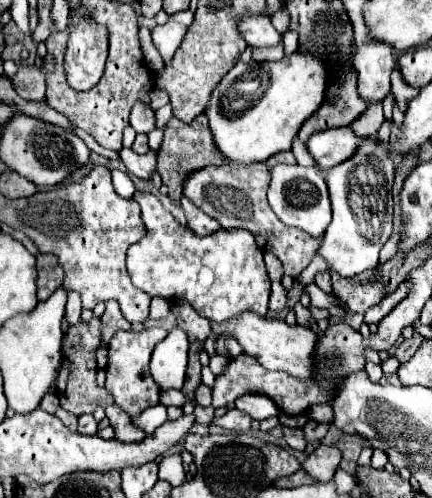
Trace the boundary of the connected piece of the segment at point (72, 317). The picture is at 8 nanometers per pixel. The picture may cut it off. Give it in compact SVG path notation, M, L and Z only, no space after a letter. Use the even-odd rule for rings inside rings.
M69 292L69 300L65 307L65 320L69 326L75 326L75 324L81 324L81 300L75 292Z

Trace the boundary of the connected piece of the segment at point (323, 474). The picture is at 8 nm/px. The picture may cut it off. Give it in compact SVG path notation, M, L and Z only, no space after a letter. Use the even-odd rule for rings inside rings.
M321 444L315 452L311 452L305 458L303 470L319 482L329 482L337 470L339 462L341 462L341 452L335 446Z

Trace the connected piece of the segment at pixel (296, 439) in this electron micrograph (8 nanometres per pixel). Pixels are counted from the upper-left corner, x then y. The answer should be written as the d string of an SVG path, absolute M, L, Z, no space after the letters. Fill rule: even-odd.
M285 428L285 442L295 450L305 450L307 446L301 428Z

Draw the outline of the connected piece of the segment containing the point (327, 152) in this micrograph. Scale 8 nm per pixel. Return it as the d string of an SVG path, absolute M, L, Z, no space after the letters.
M327 128L311 134L307 150L317 162L319 170L325 172L333 168L333 164L341 164L343 160L347 160L355 152L359 140L361 138L355 136L349 128Z

